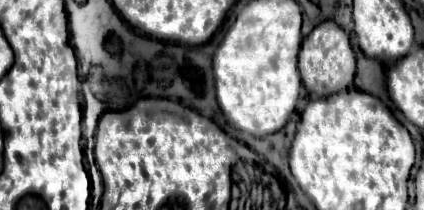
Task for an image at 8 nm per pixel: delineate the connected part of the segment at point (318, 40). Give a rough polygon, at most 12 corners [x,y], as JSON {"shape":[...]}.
{"shape":[[325,20],[301,44],[309,96],[353,84],[349,36]]}

